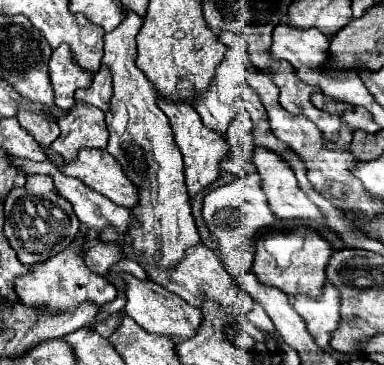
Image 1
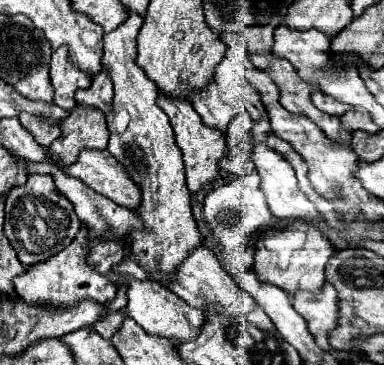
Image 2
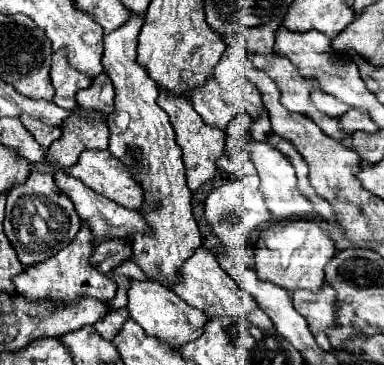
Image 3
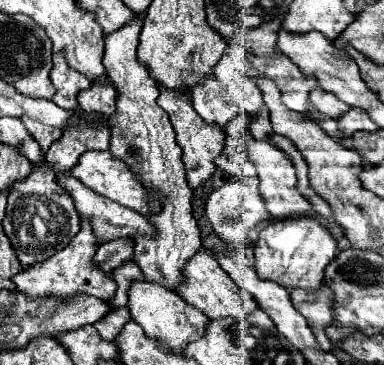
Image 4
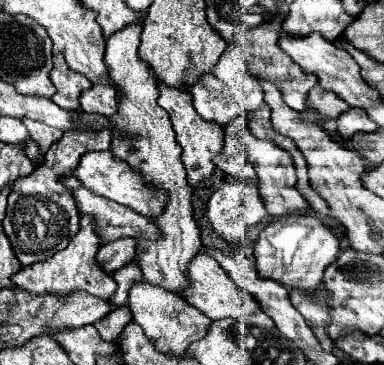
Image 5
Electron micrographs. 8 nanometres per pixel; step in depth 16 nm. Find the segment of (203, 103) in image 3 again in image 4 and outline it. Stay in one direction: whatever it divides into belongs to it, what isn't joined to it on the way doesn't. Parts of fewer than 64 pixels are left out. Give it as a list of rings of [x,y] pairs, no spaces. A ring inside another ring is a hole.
[[[208,76],[208,78],[204,80],[204,84],[192,88],[192,104],[194,104],[194,110],[204,118],[204,122],[216,124],[216,126],[220,126],[220,128],[226,128],[226,124],[228,124],[236,114],[240,114],[238,106],[228,104],[228,102],[222,98],[220,84],[218,84],[216,78],[212,78],[212,76]]]

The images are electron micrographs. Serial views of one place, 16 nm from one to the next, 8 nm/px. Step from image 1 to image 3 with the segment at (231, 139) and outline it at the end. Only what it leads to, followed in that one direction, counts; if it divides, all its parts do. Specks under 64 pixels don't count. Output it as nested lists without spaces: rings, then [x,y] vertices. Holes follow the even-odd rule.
[[[240,112],[226,128],[226,150],[216,160],[218,168],[236,178],[256,173],[254,164],[250,162],[250,144],[246,136],[250,134],[252,118],[246,112]]]

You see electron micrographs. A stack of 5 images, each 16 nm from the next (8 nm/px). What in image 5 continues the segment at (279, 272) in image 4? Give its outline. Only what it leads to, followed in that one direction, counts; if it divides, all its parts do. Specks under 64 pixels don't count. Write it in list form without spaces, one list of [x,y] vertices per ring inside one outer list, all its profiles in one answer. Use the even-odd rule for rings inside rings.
[[[288,216],[288,220],[276,220],[260,232],[254,245],[255,266],[260,278],[308,292],[318,290],[326,266],[336,260],[338,252],[338,238],[314,216]]]

